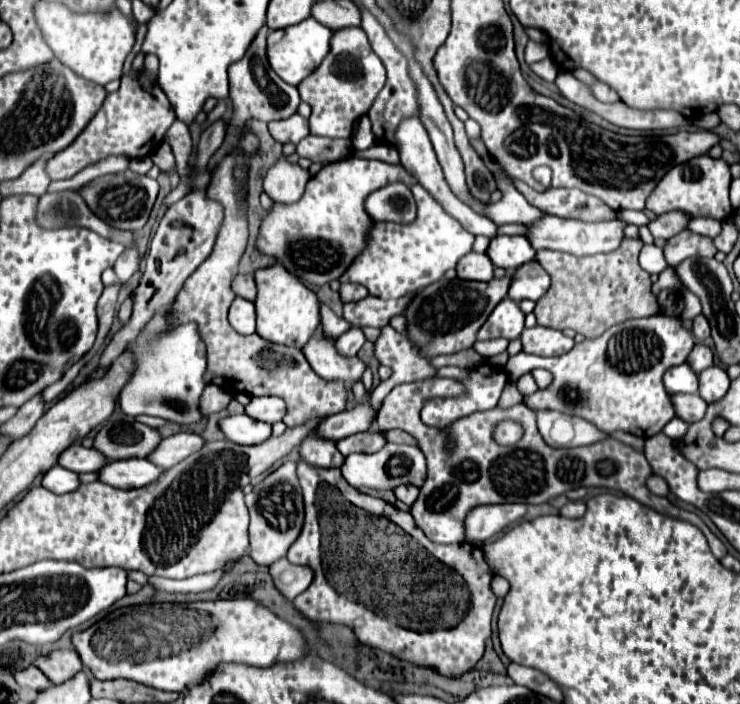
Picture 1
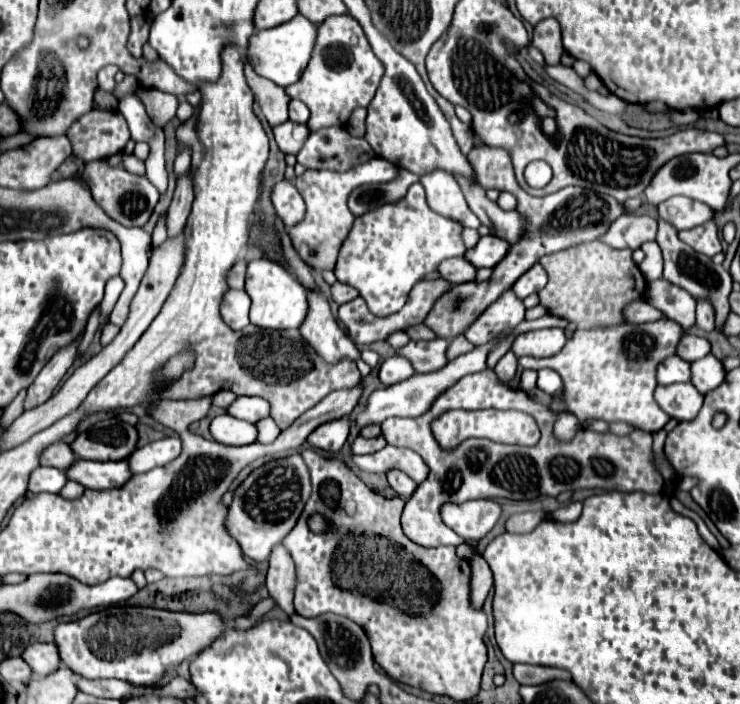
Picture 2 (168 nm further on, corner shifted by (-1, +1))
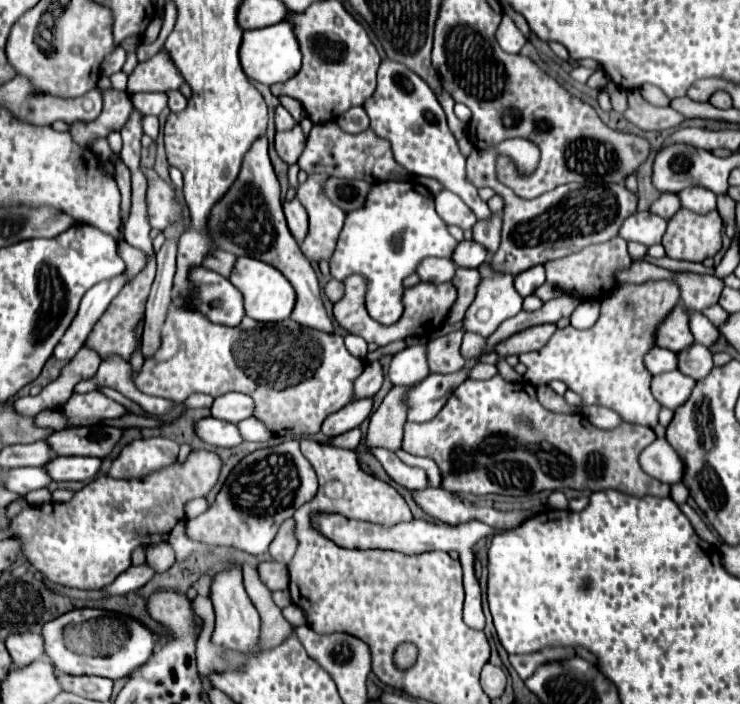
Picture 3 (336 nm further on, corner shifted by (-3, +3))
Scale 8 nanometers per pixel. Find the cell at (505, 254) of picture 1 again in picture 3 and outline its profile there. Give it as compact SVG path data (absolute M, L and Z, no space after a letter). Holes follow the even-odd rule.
M462 240L454 248L452 258L454 258L454 264L458 264L460 268L478 268L480 264L486 262L486 250L474 240Z

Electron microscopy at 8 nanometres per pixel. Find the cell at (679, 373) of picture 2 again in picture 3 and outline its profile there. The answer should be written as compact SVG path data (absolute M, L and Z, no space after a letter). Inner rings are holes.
M652 348L650 352L646 352L646 360L644 360L646 368L650 374L662 374L662 372L670 372L670 370L678 370L678 360L676 354L666 350L666 348Z

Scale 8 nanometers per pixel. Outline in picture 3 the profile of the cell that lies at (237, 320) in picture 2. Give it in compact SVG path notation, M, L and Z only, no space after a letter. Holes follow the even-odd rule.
M202 266L190 272L190 284L194 284L194 300L190 300L190 304L210 322L224 326L240 324L244 318L242 294L228 278Z

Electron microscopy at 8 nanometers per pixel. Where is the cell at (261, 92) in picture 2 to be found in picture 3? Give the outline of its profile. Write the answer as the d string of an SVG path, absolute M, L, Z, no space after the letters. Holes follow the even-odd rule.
M282 106L276 108L274 120L276 120L276 130L288 130L288 128L294 128L294 124L296 124L296 120L290 116L290 112L284 110Z

